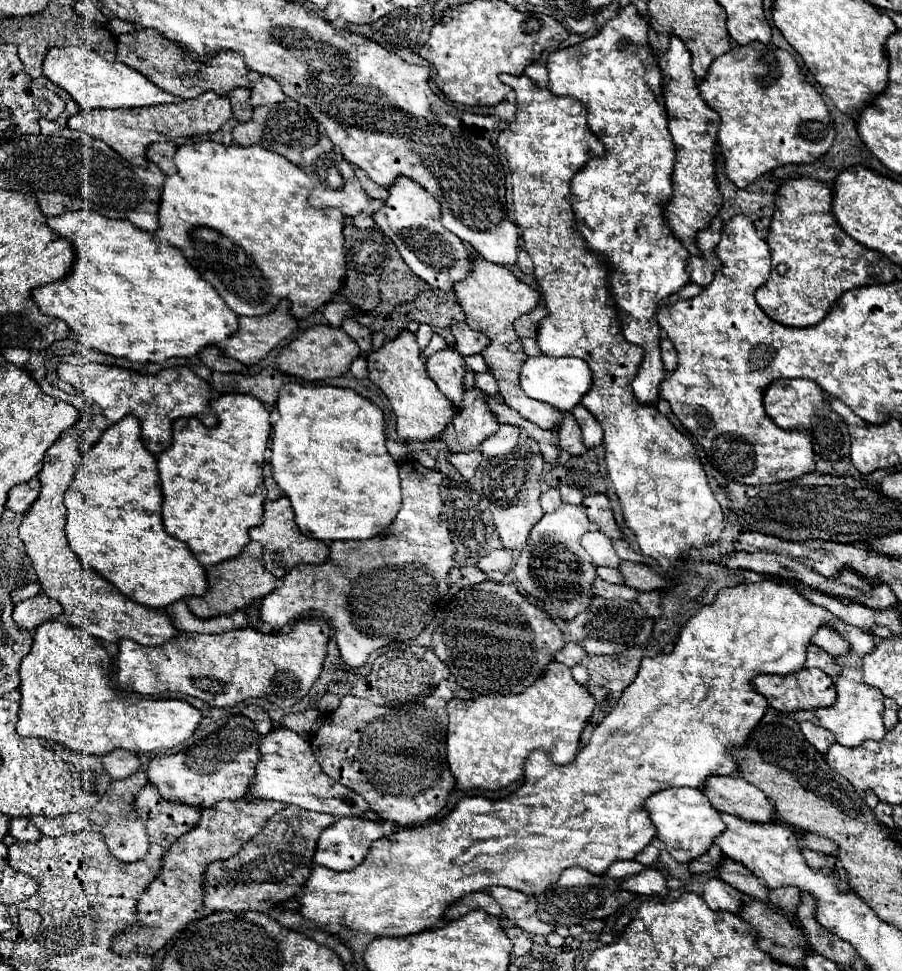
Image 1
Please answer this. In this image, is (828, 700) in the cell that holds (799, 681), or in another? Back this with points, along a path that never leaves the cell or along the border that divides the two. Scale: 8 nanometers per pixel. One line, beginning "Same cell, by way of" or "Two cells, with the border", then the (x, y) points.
Same cell, by way of (811, 683), (815, 692)

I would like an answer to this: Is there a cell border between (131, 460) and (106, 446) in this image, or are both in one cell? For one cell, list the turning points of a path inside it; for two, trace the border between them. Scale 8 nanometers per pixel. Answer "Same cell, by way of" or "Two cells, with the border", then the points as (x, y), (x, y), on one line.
Same cell, by way of (111, 455)

